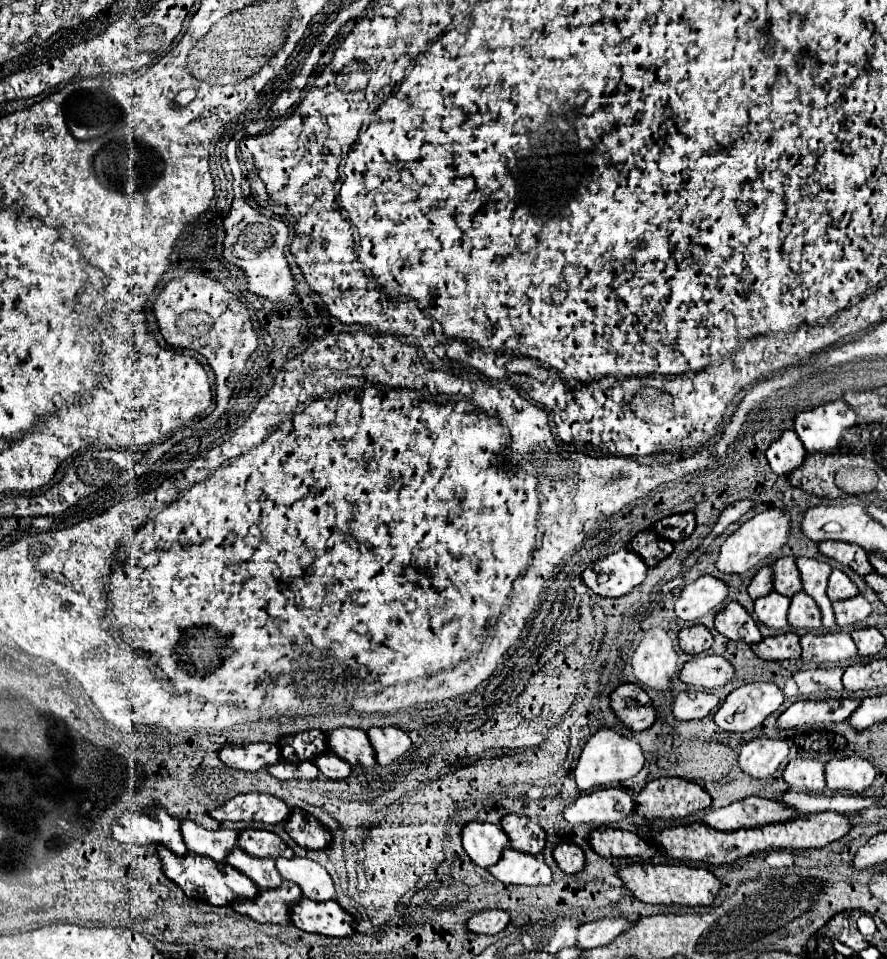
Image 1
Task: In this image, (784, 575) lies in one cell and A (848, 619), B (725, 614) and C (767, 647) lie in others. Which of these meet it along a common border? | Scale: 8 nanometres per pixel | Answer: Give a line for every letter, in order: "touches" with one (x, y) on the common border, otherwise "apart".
A: apart
B: apart
C: apart

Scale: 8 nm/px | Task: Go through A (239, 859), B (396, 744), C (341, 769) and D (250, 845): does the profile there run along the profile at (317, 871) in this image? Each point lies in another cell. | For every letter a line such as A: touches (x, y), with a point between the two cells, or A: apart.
A: touches (278, 871)
B: apart
C: apart
D: touches (285, 857)

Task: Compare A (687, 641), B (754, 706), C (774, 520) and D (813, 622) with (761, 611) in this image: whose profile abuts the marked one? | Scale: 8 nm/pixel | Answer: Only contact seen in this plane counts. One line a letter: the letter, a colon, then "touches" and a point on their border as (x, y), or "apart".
A: apart
B: apart
C: apart
D: touches (787, 615)

